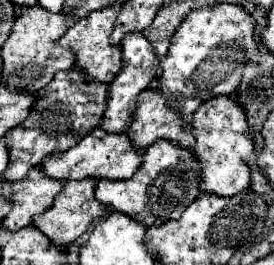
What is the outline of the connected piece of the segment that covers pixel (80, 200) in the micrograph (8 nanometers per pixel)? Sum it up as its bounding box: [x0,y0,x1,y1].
[31,179,109,249]

